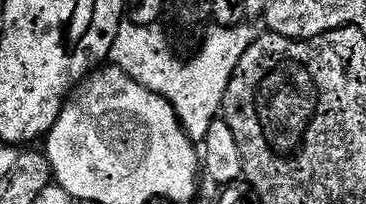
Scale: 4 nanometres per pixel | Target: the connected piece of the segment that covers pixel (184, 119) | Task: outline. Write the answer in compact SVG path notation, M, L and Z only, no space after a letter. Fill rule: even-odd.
M261 20L245 22L245 30L229 28L221 38L207 42L207 48L193 62L193 66L183 66L177 60L171 60L163 38L155 32L141 30L135 34L135 75L133 79L141 87L164 97L179 114L180 124L191 135L192 141L204 143L211 128L211 124L218 119L222 111L225 94L228 92L229 82L235 76L236 67L240 64L243 52L256 40L266 33L266 23Z

